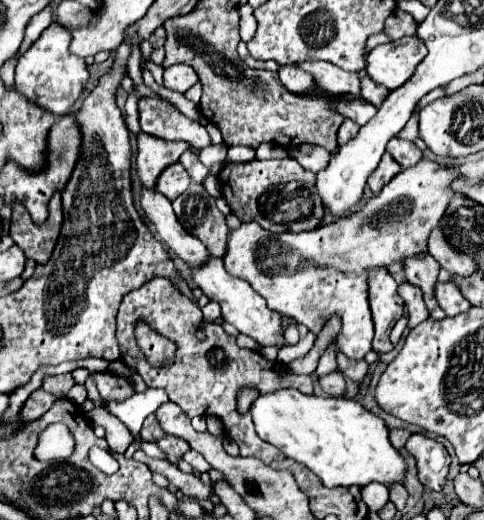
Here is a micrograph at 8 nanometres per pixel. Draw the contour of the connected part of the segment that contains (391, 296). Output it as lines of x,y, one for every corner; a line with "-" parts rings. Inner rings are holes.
387,269
369,271
369,303
375,321
373,351
389,353
393,349
393,343
389,341
389,331
403,315
403,299
399,297
397,283
387,273

